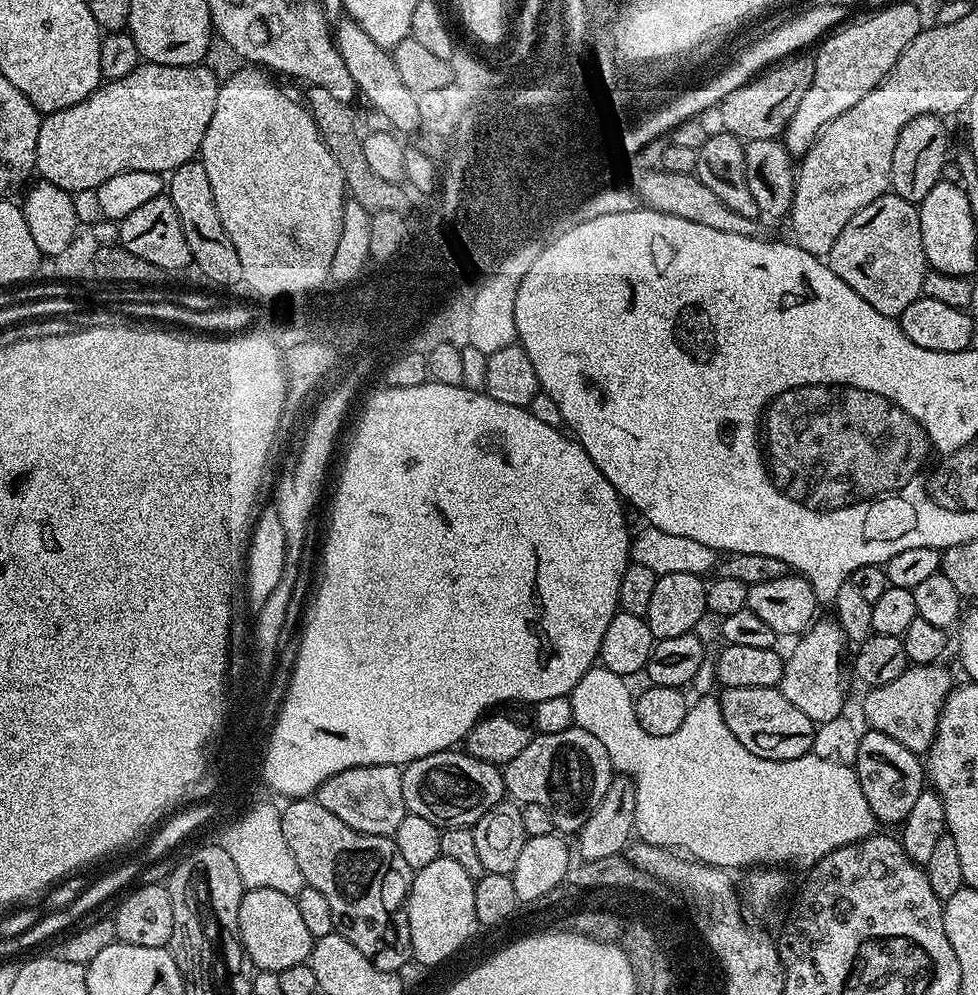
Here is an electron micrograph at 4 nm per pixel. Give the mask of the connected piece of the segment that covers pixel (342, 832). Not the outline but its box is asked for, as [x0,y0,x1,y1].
[280,798,414,973]

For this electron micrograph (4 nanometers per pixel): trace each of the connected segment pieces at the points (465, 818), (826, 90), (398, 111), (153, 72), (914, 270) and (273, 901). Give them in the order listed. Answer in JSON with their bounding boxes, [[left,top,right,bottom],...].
[[402,750,505,830],[782,2,922,157],[334,18,422,133],[36,62,221,194],[826,190,930,318],[238,888,314,972]]

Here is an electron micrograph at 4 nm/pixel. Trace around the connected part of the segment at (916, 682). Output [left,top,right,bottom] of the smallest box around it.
[864,663,954,754]

